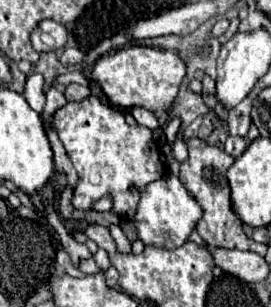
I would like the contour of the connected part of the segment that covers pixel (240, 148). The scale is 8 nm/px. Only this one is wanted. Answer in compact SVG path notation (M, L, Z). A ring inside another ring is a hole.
M228 136L226 144L224 144L224 150L226 150L230 156L238 158L238 156L246 150L246 146L248 146L248 142L246 142L244 138L240 138L240 136Z

